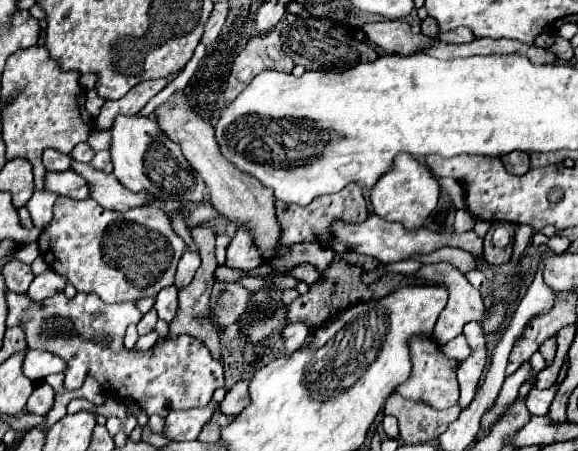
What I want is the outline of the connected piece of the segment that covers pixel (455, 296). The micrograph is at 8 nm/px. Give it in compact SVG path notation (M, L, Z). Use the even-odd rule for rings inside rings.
M517 225L517 229L515 229L515 243L513 243L513 255L511 255L511 263L515 265L515 275L513 275L513 281L511 281L511 289L509 289L509 295L503 297L503 299L499 301L499 305L497 305L491 313L489 313L489 309L483 305L481 293L479 293L479 291L467 281L467 277L465 277L461 271L457 271L453 265L447 265L447 263L421 265L421 269L417 269L417 271L413 273L415 279L423 279L423 281L429 281L429 283L435 283L435 285L443 285L443 287L449 291L449 305L443 309L443 313L439 315L439 321L437 321L437 325L435 325L435 329L433 329L433 339L435 339L439 345L445 345L447 341L451 341L451 339L455 339L457 335L461 335L463 325L469 323L469 321L479 321L489 337L495 337L495 335L503 329L503 325L505 325L505 321L507 321L509 303L511 303L513 299L517 299L521 287L525 285L525 275L523 275L523 271L521 271L521 267L519 267L519 261L521 261L521 253L525 251L525 247L527 247L529 241L531 241L531 235L533 235L533 229L531 229L529 225Z

